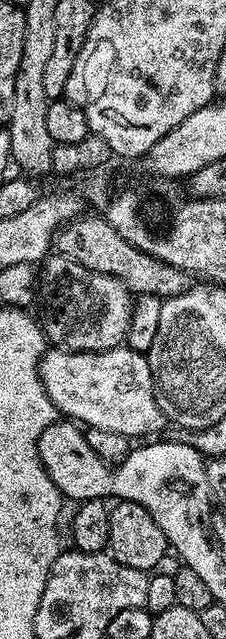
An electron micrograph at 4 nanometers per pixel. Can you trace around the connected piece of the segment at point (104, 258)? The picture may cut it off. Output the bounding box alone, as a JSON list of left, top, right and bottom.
[54,216,193,299]

